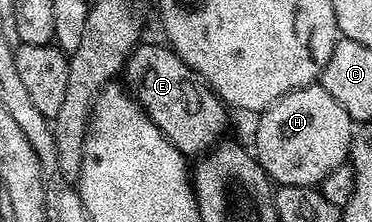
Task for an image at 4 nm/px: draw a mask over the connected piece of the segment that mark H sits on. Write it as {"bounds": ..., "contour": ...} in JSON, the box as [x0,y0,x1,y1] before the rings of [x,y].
{"bounds":[253,83,356,186],"contour":[[[320,83],[284,94],[257,121],[258,130],[254,133],[253,148],[266,176],[278,185],[321,186],[322,180],[332,175],[336,167],[347,164],[350,147],[356,136],[356,122],[348,115],[348,111],[344,111],[344,107],[340,107],[340,103],[336,103],[336,99],[332,99],[332,95],[328,95],[328,91]]]}

